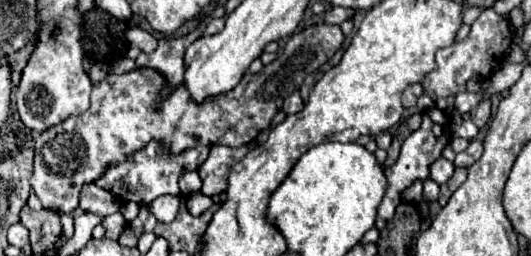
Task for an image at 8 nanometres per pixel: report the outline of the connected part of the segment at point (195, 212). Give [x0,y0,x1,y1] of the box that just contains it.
[186,192,212,216]

